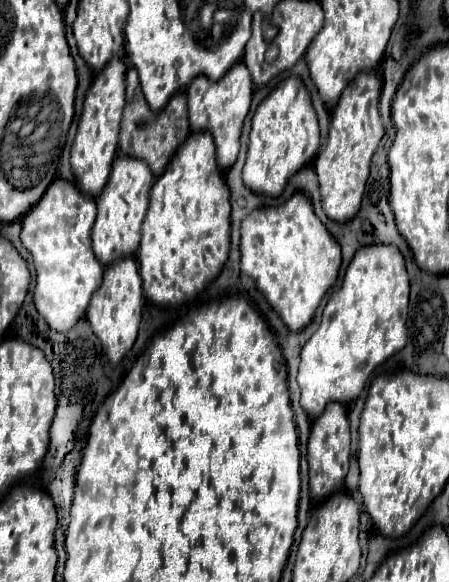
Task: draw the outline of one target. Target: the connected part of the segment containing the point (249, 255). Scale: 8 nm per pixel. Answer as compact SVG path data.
M301 192L293 194L283 206L251 212L241 224L241 272L253 278L257 290L291 332L303 330L313 320L321 298L337 280L339 266L339 244Z

